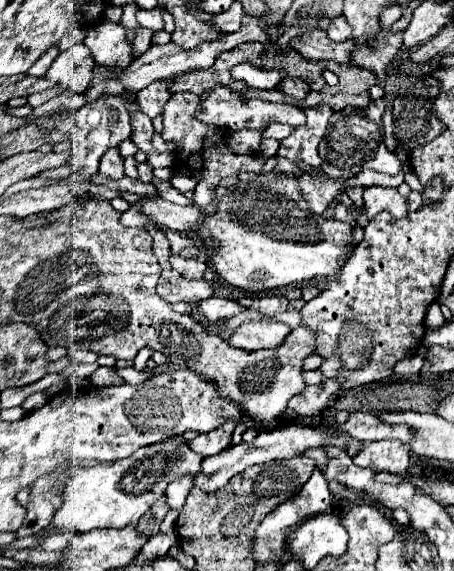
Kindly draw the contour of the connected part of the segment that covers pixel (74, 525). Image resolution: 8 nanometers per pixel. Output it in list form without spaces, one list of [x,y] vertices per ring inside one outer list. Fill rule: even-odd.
[[[176,436],[146,448],[140,448],[138,452],[134,452],[130,458],[120,460],[120,462],[112,462],[112,464],[98,464],[92,468],[72,468],[66,490],[64,490],[64,502],[62,506],[56,510],[54,514],[54,528],[58,528],[60,532],[90,532],[90,530],[98,530],[98,528],[126,528],[130,524],[138,524],[140,518],[148,512],[148,508],[162,498],[166,486],[178,478],[182,478],[184,474],[194,474],[198,476],[200,472],[200,462],[202,456],[192,452],[188,448],[188,442],[184,440],[184,446],[176,446]]]

